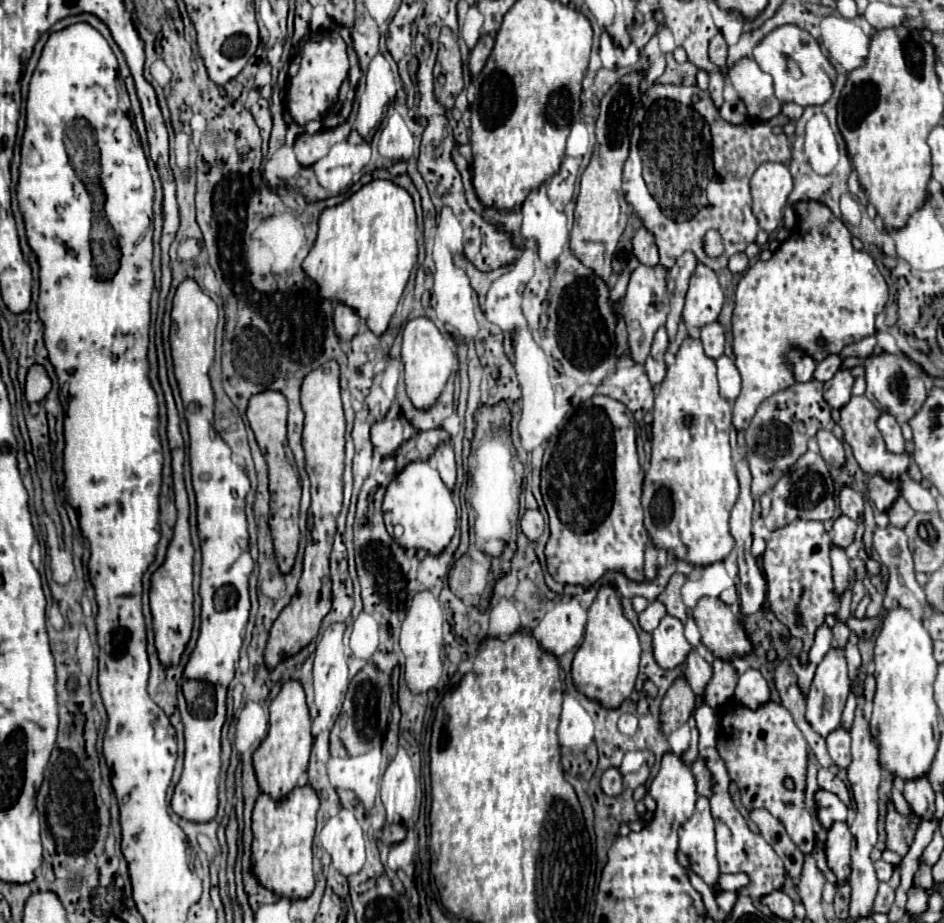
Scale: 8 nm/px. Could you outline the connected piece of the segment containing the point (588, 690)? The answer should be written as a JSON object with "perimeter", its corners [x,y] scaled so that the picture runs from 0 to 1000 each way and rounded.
{"perimeter":[[[638,635],[633,648],[623,661],[619,696],[606,717],[606,739],[612,750],[640,767],[657,767],[669,752],[678,719],[678,693],[672,678],[661,670],[657,648],[648,635]]]}

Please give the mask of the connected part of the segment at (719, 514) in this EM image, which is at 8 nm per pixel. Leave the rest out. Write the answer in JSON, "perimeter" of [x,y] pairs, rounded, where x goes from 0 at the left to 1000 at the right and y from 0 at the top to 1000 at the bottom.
{"perimeter":[[[727,366],[716,384],[716,392],[712,397],[708,397],[708,405],[703,410],[703,414],[697,418],[695,423],[695,436],[693,436],[693,457],[691,457],[691,498],[689,498],[689,507],[682,516],[682,524],[680,524],[680,550],[682,550],[682,572],[686,574],[686,581],[691,585],[691,589],[695,594],[703,594],[706,598],[714,600],[714,605],[725,607],[729,611],[742,611],[737,615],[744,615],[748,611],[756,611],[767,607],[773,596],[778,594],[778,583],[771,574],[771,561],[773,561],[773,553],[782,540],[782,518],[780,518],[780,509],[778,509],[778,501],[775,501],[775,492],[773,492],[773,479],[771,479],[771,468],[775,464],[775,438],[771,433],[767,433],[761,425],[761,412],[758,412],[758,392],[754,388],[750,388],[742,375],[742,368],[737,366]]]}

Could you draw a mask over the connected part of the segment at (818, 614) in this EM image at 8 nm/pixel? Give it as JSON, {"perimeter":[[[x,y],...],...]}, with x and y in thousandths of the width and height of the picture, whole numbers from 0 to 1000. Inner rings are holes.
{"perimeter":[[[845,561],[818,576],[809,598],[809,624],[814,631],[811,648],[816,661],[841,691],[850,693],[852,704],[856,704],[862,696],[864,683],[873,676],[873,670],[886,665],[890,659],[890,646],[883,637],[879,611],[879,581],[873,574],[873,568]]]}

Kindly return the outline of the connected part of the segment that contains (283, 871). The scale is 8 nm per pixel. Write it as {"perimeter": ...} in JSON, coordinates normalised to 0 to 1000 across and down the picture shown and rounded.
{"perimeter":[[[328,852],[311,854],[303,865],[288,867],[275,860],[267,878],[267,947],[273,958],[305,975],[322,975],[333,966],[331,908],[339,867]]]}

